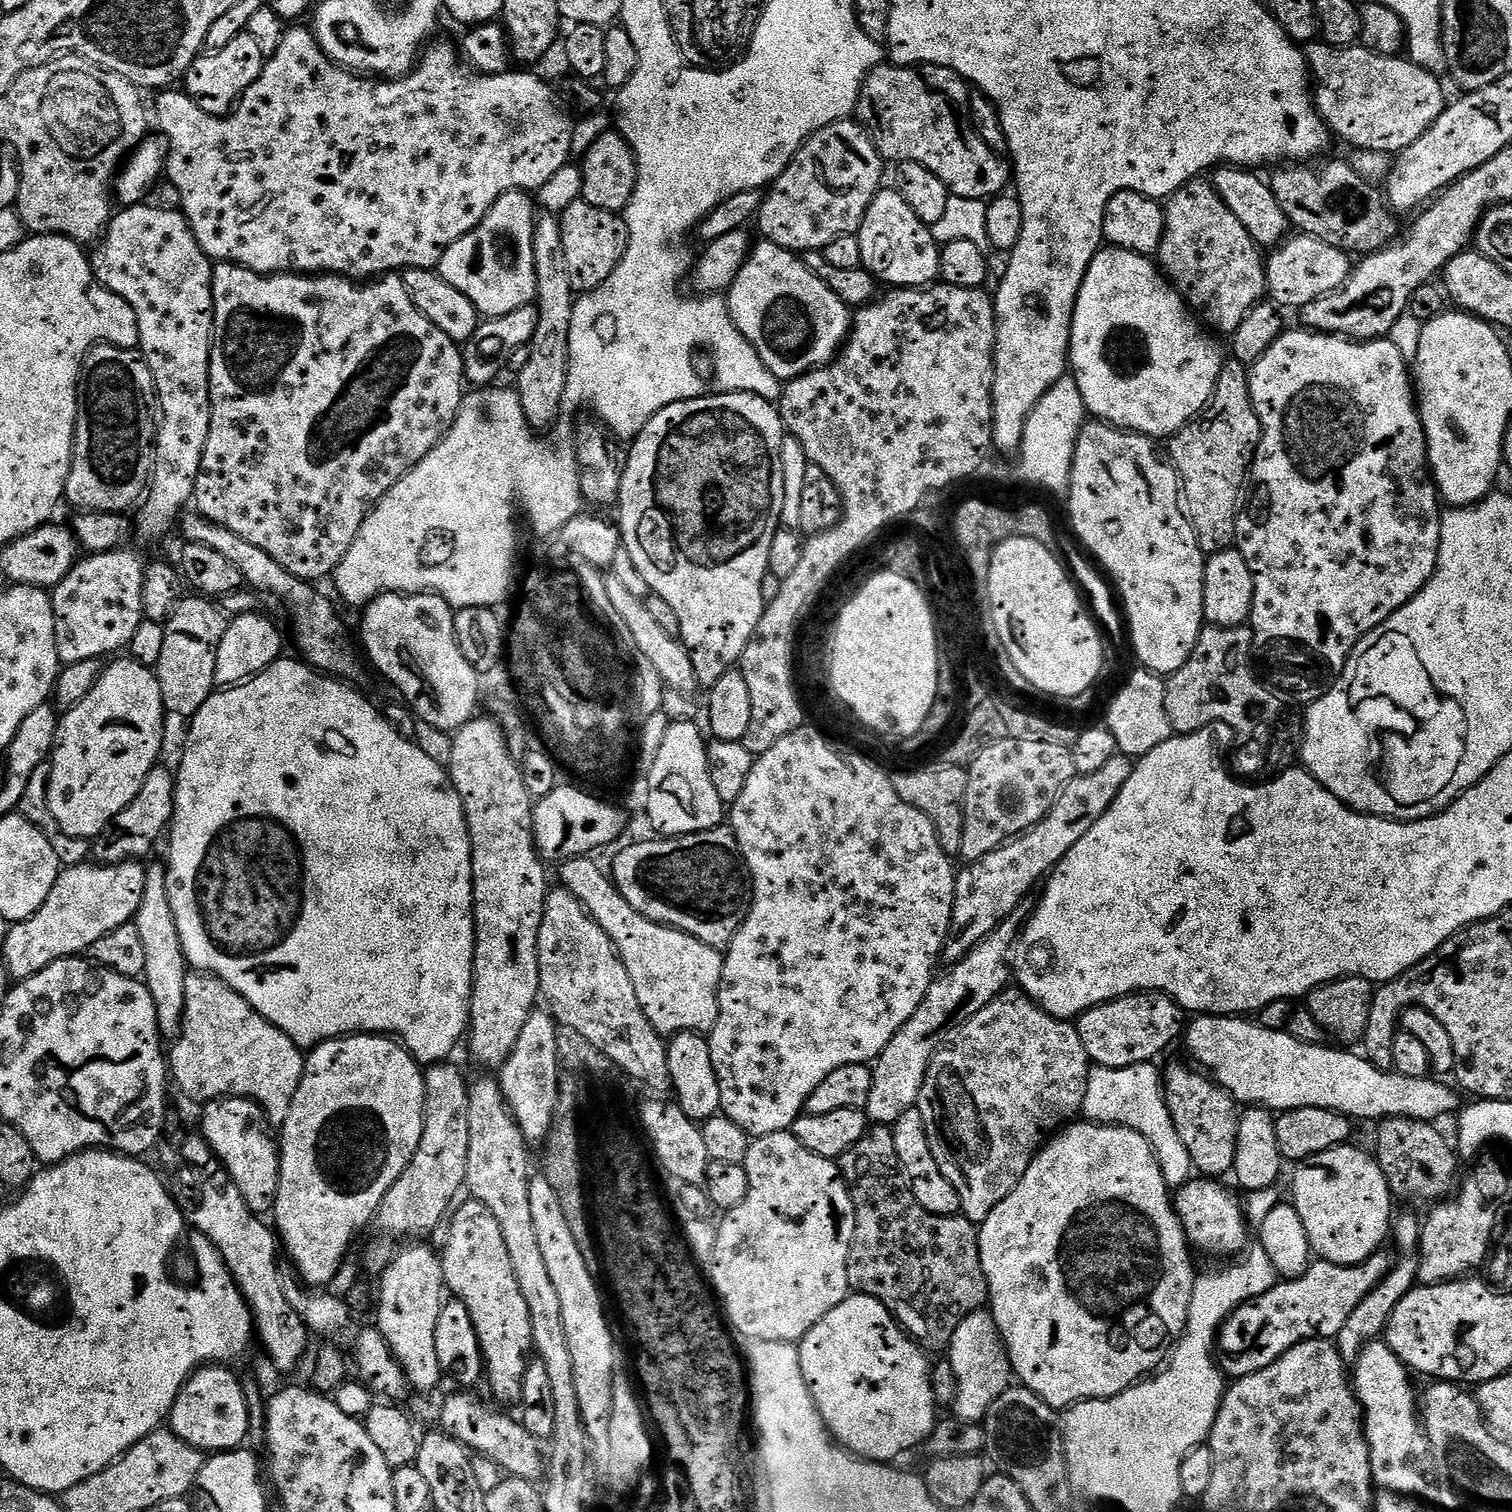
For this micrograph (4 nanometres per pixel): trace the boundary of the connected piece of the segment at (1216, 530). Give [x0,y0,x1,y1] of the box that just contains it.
[1166,358,1260,554]

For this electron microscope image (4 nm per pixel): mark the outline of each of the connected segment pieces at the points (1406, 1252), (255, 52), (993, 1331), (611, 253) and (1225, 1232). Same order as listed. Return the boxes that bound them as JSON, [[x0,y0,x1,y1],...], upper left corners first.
[[1334,1211,1422,1362],[182,32,266,118],[946,1310,1014,1421],[558,198,628,294],[1174,1178,1250,1258]]

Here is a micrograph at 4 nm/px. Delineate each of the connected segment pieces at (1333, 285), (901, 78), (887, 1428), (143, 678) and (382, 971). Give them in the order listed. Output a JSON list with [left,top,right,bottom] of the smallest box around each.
[[1264,234,1354,310],[855,62,1010,202],[798,1294,938,1462],[48,658,164,841],[168,659,476,1066]]

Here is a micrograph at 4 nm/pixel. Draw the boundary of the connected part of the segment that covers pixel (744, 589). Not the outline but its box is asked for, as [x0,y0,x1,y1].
[618,392,786,686]

